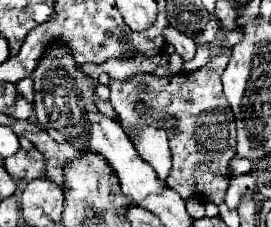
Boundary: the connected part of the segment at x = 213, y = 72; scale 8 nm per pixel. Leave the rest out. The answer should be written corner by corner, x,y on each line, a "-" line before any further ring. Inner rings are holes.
229,56
211,58
195,72
159,78
155,74
135,74
119,82
111,80
111,104
119,116
119,124
127,134
137,134
143,126
163,128
169,136
173,168
167,176
167,186
181,194
183,200
199,198
201,202
221,204
229,186
229,162
235,156
235,118
221,90
221,74
-
143,100
149,106
149,116
137,116
133,106

